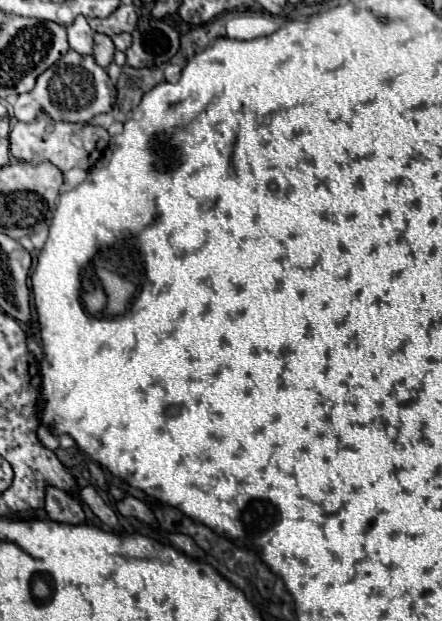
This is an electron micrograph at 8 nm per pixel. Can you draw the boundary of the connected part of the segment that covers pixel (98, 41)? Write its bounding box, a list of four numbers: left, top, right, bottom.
[94,34,114,68]

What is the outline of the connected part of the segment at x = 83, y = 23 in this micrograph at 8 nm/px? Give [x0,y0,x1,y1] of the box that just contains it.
[68,16,92,54]

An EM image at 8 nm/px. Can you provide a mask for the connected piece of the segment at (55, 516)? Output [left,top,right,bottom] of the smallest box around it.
[46,486,84,524]

